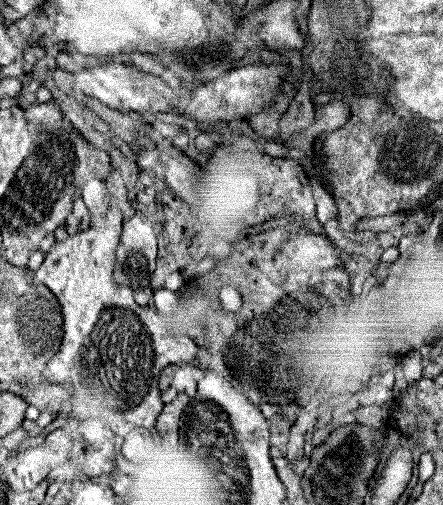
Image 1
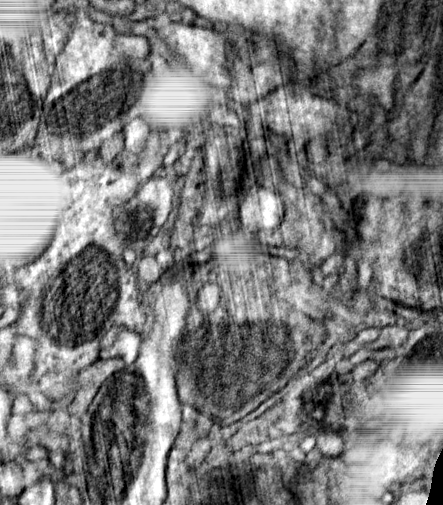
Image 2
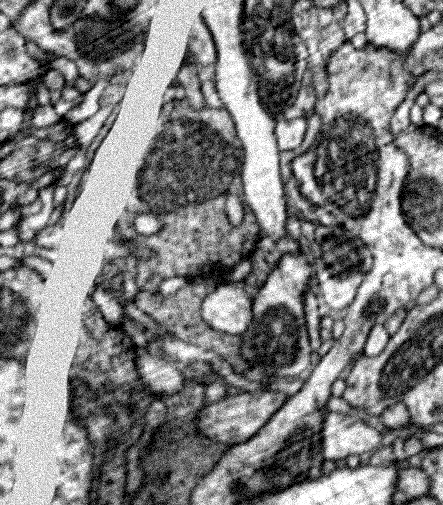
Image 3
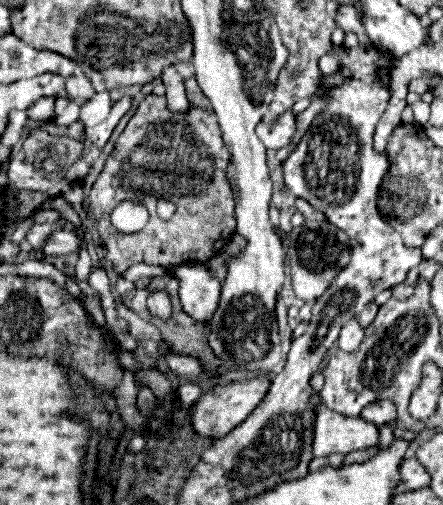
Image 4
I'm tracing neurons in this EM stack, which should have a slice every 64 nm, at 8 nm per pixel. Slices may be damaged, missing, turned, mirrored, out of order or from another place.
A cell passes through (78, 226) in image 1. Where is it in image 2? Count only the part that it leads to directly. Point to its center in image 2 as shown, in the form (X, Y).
(117, 143)

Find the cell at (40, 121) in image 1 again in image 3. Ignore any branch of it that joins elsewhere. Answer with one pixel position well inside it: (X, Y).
(395, 417)

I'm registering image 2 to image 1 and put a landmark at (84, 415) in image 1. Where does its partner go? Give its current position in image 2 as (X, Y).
(23, 330)

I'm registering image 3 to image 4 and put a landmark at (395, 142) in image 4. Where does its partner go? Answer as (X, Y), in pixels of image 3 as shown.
(407, 145)

